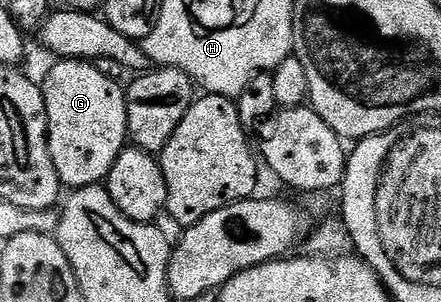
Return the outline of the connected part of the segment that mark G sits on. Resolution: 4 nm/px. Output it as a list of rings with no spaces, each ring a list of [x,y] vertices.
[[[60,59],[46,76],[42,88],[48,116],[48,150],[61,186],[73,190],[107,182],[118,155],[129,140],[128,98],[121,82],[106,79],[93,62]]]

